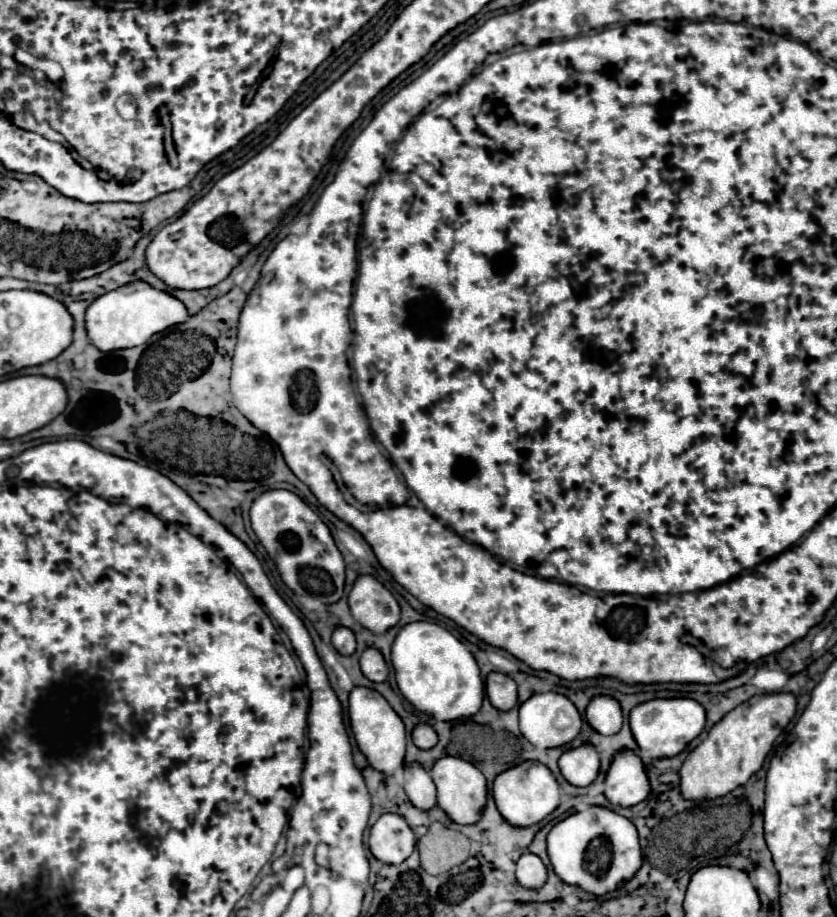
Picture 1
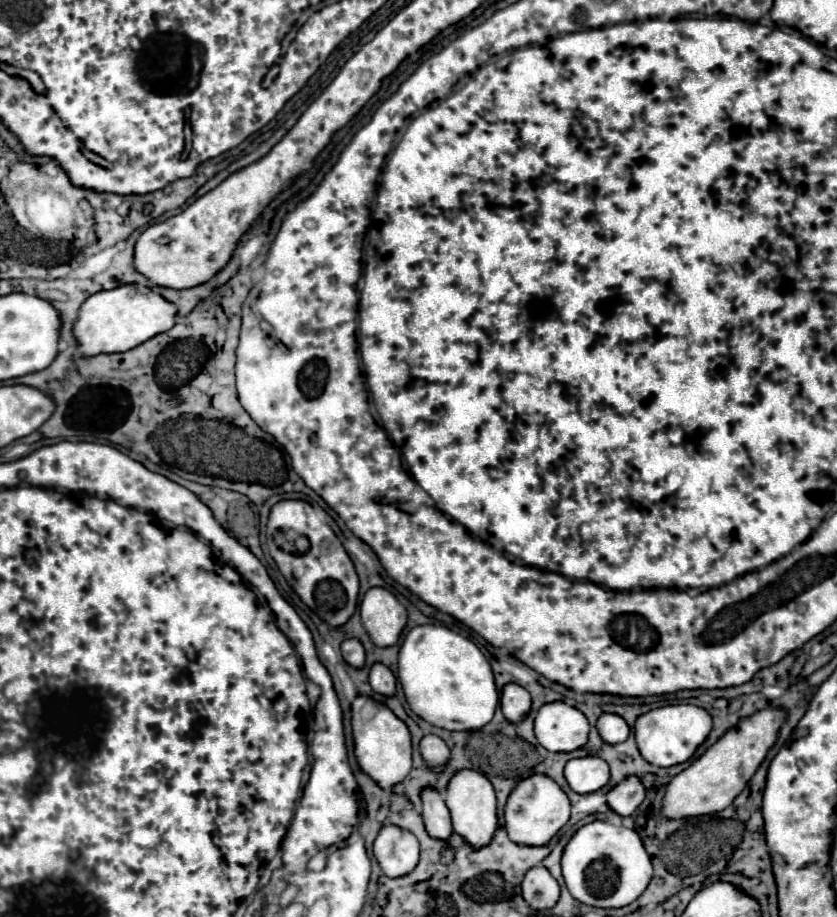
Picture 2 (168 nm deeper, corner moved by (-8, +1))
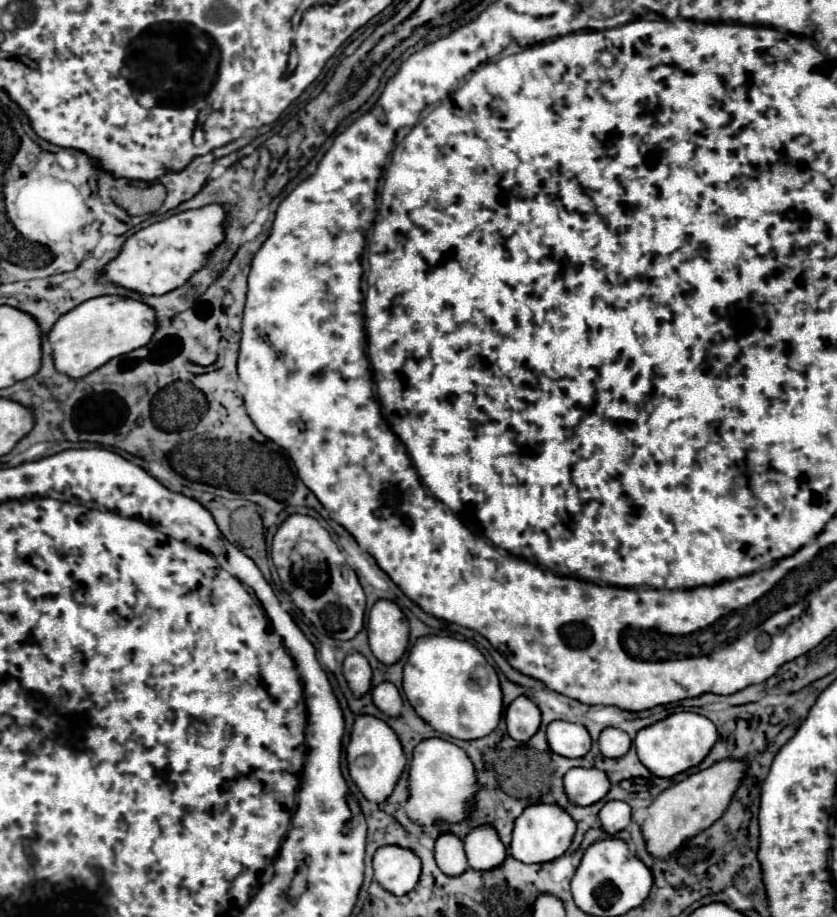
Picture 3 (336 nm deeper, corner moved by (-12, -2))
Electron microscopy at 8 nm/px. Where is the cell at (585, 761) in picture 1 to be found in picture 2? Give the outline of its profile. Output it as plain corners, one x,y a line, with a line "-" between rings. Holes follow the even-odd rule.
597,755
571,759
565,765
565,779
575,793
593,793
607,785
609,765

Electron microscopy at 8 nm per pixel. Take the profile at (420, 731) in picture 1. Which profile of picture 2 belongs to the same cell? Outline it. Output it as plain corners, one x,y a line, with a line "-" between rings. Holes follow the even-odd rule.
425,735
421,739
421,755
431,767
441,769
449,759
449,747
445,745
445,741
441,737

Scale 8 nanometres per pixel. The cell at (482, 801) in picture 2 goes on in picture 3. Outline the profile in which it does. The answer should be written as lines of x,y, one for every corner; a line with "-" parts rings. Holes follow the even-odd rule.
481,826
465,836
465,852
469,868
487,872
499,868
507,858
507,848
501,844
497,832
491,826

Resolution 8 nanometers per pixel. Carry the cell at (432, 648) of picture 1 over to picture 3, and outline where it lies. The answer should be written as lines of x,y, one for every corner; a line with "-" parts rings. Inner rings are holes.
423,636
415,642
403,668
403,690
415,712
451,738
483,738
501,720
503,700
497,672
475,646
451,636

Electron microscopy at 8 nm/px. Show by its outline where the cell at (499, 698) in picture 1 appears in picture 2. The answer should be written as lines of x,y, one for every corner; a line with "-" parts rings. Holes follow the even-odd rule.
507,683
501,691
501,709
503,715
511,721
517,723
521,721
529,709
531,709
531,695
527,689
523,689
517,683

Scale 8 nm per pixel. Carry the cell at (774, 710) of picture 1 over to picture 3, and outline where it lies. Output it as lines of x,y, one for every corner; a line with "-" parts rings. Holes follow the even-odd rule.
721,760
715,762
711,768
691,774
689,778
663,790
647,808
647,818
641,824
641,834
645,838
647,852
657,860
669,860
669,856
677,848
681,848
685,840
697,836
715,820
719,820
727,810
729,800
745,774
745,768
747,764
741,760

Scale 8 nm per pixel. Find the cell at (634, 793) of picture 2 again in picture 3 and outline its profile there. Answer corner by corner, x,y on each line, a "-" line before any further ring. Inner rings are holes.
611,800
599,812
599,828
607,834
617,834
631,824
631,808
625,802

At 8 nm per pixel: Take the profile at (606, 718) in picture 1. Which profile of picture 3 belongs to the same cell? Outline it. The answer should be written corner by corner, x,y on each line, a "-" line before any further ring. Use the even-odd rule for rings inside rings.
605,728
599,736
599,748
605,758
621,758
631,748
631,738
619,728

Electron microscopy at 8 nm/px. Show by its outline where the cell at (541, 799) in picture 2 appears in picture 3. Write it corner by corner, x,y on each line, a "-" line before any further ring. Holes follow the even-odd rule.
533,804
525,808
525,812
517,818
513,840
509,846
509,854
525,864
543,864
559,858
565,854
565,850
571,846
575,834
575,822
573,818
555,804

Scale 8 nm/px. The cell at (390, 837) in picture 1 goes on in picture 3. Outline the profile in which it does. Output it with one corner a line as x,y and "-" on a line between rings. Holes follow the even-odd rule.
383,846
373,856
375,880
395,896
405,896
415,888
421,874
421,860
407,848

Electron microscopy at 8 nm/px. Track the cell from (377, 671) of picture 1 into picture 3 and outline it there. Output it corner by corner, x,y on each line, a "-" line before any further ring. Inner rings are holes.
383,682
379,686
375,686
371,690
371,698
373,698
373,704
383,712
383,714
389,714
391,718
399,718
401,714
401,696
399,696
399,690
391,684
391,682

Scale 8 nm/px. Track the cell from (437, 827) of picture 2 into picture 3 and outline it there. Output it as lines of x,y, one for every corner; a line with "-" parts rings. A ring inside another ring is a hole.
441,834
435,842
435,860
443,874
461,876
469,864
465,858
463,842
453,834

